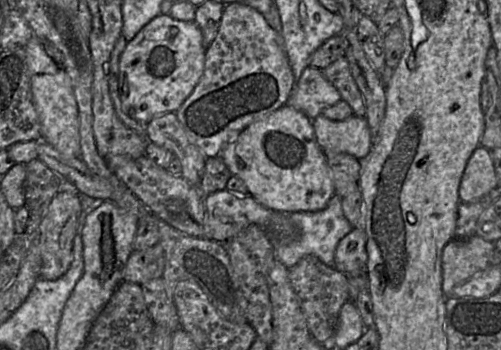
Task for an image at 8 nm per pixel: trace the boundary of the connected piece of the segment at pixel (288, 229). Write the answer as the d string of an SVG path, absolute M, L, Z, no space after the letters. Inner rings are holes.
M335 194L329 200L326 208L320 211L275 213L268 228L273 235L276 259L288 268L307 255L314 255L327 266L334 267L338 243L354 229L344 216L342 198Z

